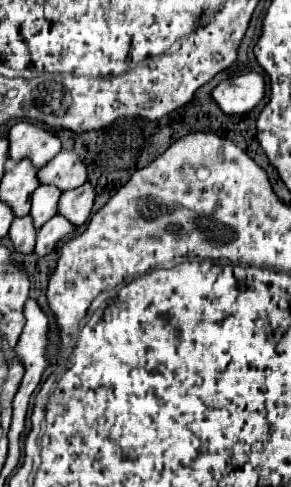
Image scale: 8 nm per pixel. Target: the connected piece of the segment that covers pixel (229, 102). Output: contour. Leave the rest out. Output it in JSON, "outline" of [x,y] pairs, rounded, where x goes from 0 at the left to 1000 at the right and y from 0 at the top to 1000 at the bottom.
{"outline":[[[845,148],[763,164],[729,197],[770,234],[845,234],[880,222],[914,189],[914,168],[887,148]]]}

